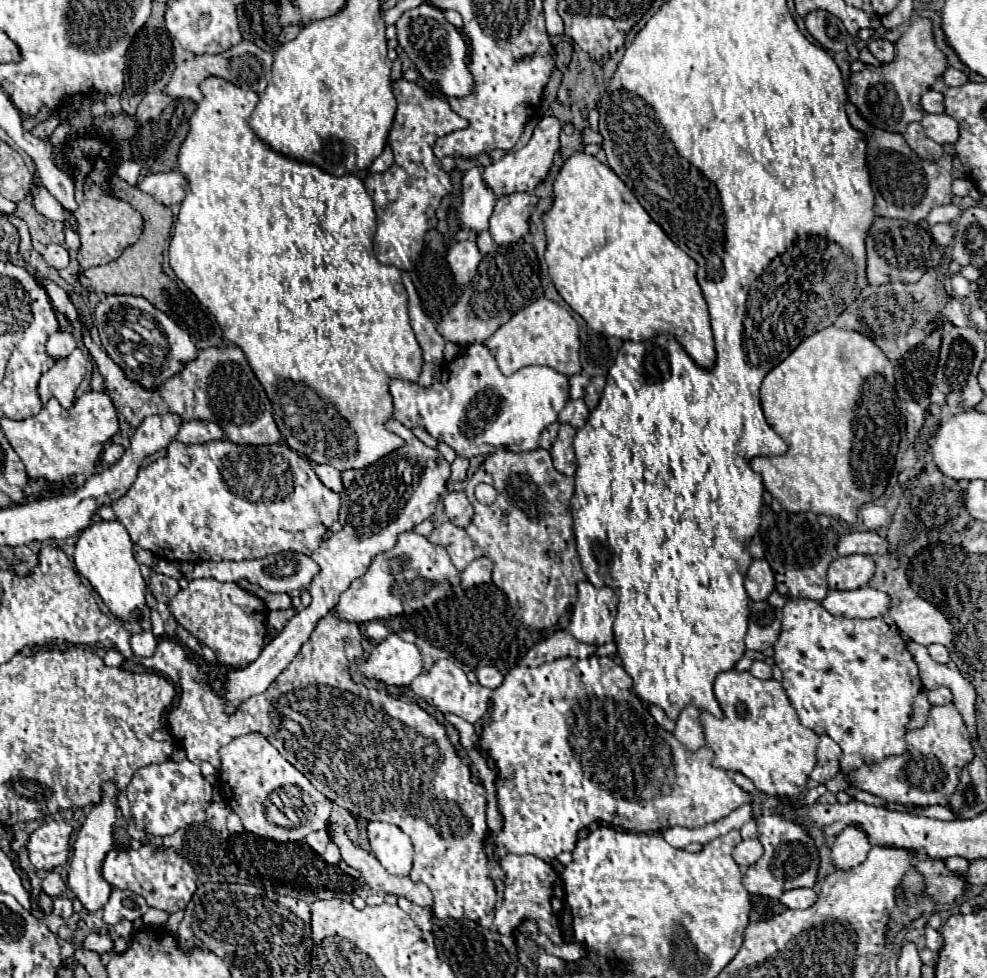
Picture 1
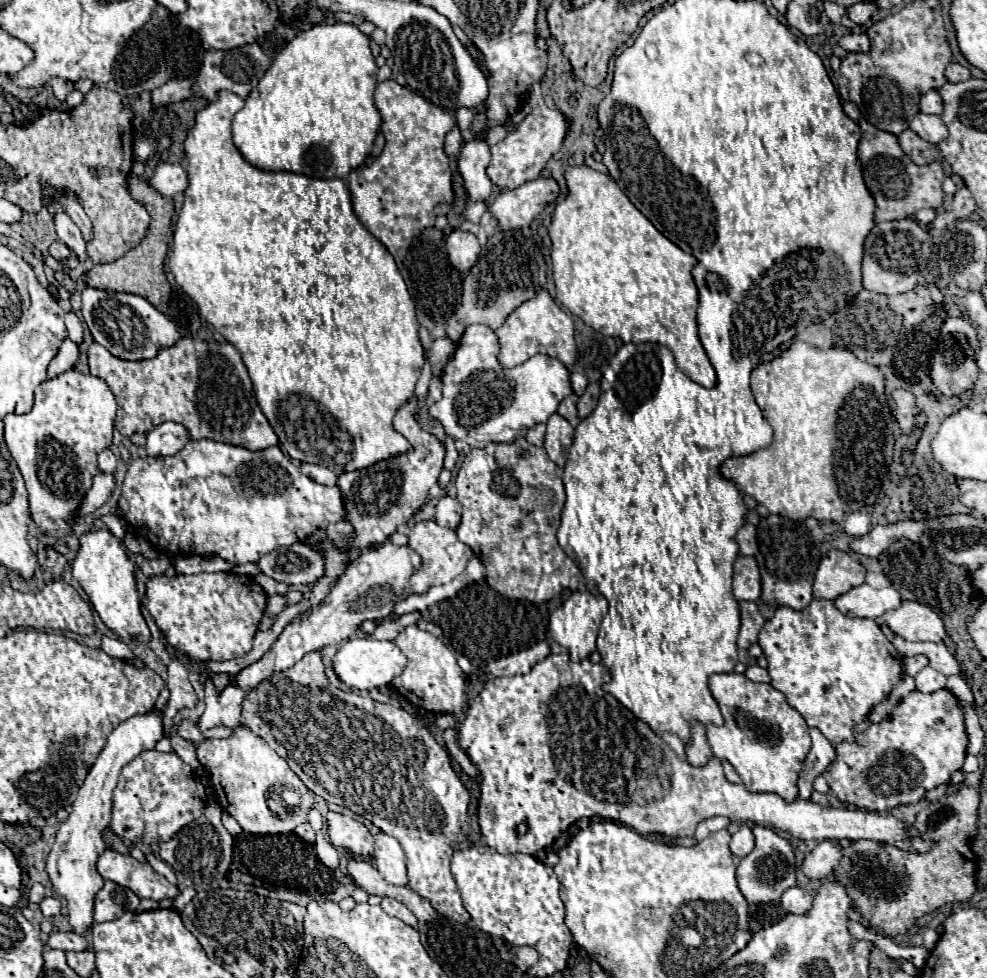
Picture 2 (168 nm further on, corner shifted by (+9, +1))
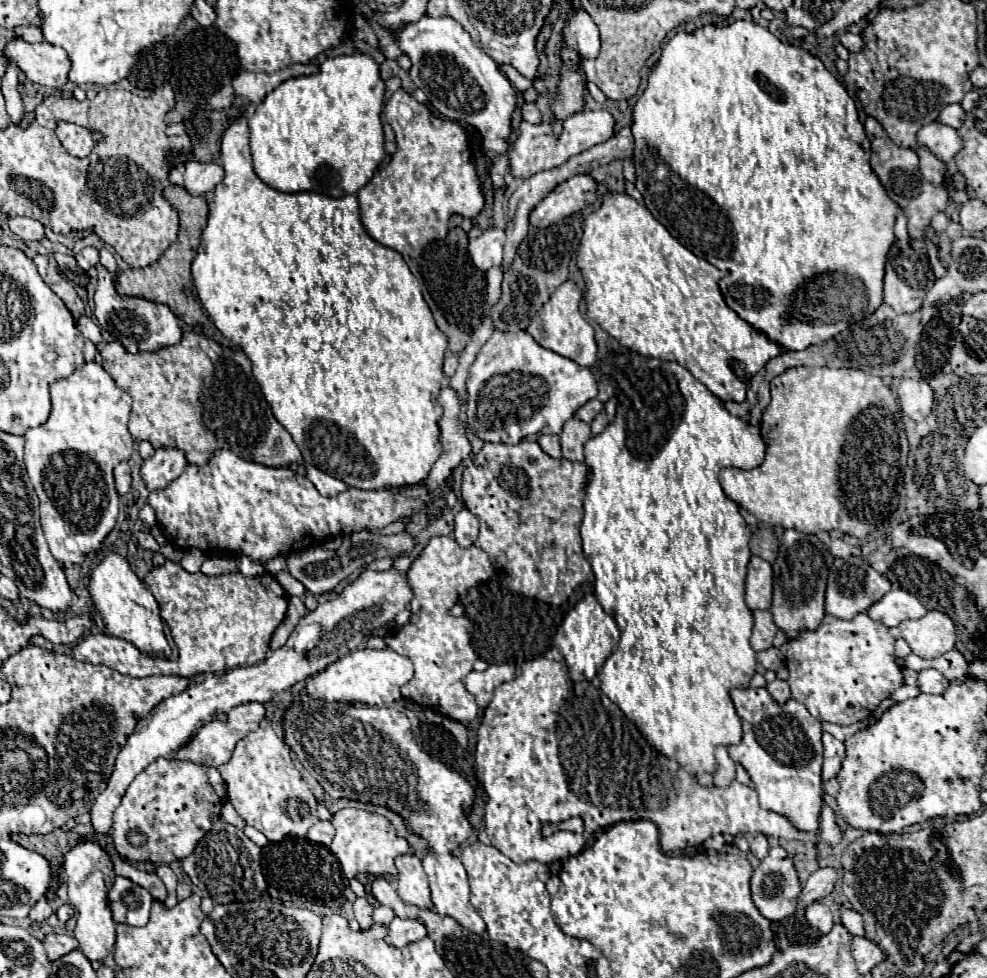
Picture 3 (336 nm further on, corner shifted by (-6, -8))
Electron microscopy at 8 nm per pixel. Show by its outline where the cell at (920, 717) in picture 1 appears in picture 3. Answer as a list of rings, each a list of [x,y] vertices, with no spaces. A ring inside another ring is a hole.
[[[901,685],[895,693],[893,693],[893,699],[895,701],[905,701],[905,699],[911,699],[911,697],[917,697],[921,691],[917,687],[909,687],[909,685]]]

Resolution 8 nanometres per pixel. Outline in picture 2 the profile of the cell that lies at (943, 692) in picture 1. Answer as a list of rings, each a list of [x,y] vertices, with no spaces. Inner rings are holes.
[[[930,666],[920,670],[914,676],[914,680],[916,680],[916,690],[920,690],[924,694],[932,694],[932,692],[938,692],[940,688],[946,688],[946,676],[942,672],[936,672]]]

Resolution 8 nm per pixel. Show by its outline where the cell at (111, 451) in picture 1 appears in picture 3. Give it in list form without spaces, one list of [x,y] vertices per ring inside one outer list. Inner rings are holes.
[[[121,461],[115,467],[115,485],[117,485],[117,493],[119,495],[125,495],[129,491],[129,487],[131,487],[131,473],[129,473],[127,461]]]

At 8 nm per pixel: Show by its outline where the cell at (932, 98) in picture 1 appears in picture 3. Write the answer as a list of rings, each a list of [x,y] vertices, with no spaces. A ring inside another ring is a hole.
[[[959,103],[947,105],[947,107],[939,113],[939,121],[941,121],[943,125],[953,127],[953,129],[959,129],[959,125],[963,123],[963,119],[965,119],[965,111],[963,111],[963,107],[961,107]]]

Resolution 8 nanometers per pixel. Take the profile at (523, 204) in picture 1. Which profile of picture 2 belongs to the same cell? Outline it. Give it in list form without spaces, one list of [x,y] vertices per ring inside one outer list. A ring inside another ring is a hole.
[[[538,178],[516,190],[504,190],[488,206],[488,210],[502,230],[524,228],[544,210],[548,202],[554,202],[556,196],[558,184],[552,178]]]

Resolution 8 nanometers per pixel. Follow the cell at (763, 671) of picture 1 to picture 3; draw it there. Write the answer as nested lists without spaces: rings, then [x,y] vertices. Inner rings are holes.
[[[775,679],[773,683],[767,685],[767,691],[771,693],[771,697],[773,697],[777,703],[785,703],[787,699],[791,699],[791,689],[789,689],[787,681]]]

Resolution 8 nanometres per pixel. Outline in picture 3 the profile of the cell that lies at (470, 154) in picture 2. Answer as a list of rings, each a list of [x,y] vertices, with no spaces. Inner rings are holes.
[[[425,15],[417,23],[409,23],[401,29],[399,47],[403,49],[403,53],[409,55],[411,63],[413,63],[409,75],[413,79],[413,83],[427,95],[431,107],[451,121],[465,121],[465,123],[473,125],[475,129],[479,129],[483,135],[485,151],[493,151],[497,155],[505,153],[505,149],[509,147],[505,139],[511,133],[511,113],[517,107],[517,93],[511,87],[511,83],[507,81],[507,77],[501,73],[497,63],[487,53],[483,53],[479,47],[475,47],[469,33],[451,17],[435,19],[435,17]]]

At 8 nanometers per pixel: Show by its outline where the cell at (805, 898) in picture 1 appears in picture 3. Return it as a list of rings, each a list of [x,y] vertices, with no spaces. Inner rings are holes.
[[[813,903],[807,907],[805,917],[809,921],[809,925],[817,927],[821,933],[829,933],[833,929],[833,915],[829,911],[829,907],[825,907],[823,903]]]

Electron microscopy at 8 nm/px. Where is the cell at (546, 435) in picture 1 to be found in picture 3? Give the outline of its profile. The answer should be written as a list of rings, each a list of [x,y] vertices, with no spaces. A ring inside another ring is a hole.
[[[541,435],[541,437],[537,439],[537,443],[541,445],[541,449],[543,449],[547,455],[551,455],[551,457],[555,457],[555,459],[561,457],[561,445],[559,445],[559,437],[557,437],[557,435]]]

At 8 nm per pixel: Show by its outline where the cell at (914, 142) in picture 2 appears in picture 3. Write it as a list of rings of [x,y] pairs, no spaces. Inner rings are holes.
[[[921,147],[917,149],[917,155],[919,155],[919,169],[923,173],[923,177],[927,181],[931,181],[933,185],[941,185],[943,179],[945,179],[945,163],[939,161],[929,149]]]

